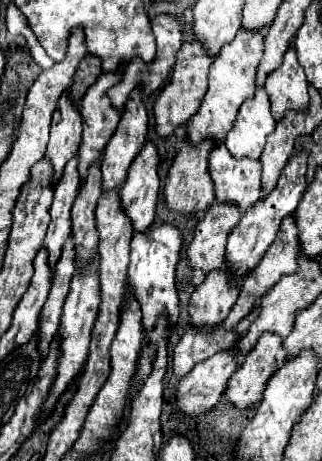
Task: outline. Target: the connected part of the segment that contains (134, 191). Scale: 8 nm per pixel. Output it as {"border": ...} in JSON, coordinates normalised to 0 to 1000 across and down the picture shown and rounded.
{"border":[[[453,308],[416,351],[404,356],[385,403],[373,408],[379,451],[410,477],[416,499],[453,499],[478,482],[491,438],[491,325],[472,308]]]}

